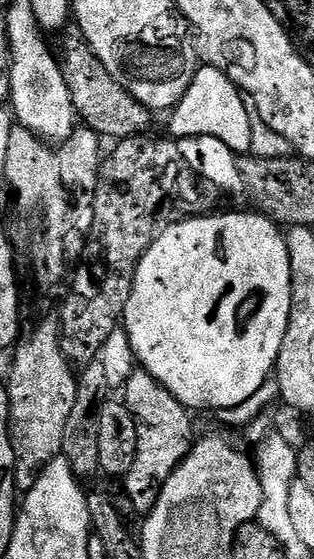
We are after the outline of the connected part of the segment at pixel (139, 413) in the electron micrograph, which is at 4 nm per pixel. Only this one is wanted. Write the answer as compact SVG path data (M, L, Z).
M142 368L127 378L127 387L121 394L126 402L133 420L137 424L137 460L133 460L133 468L129 468L125 479L127 498L139 516L146 516L157 504L161 496L161 488L169 480L169 476L187 459L187 453L196 441L195 426L191 423L192 411L182 406L149 372Z

